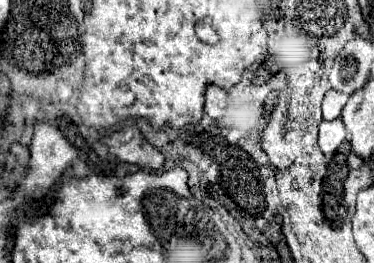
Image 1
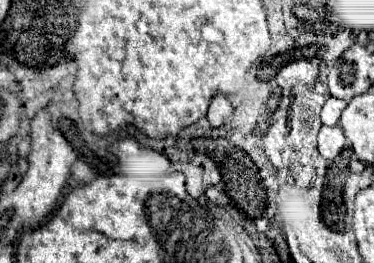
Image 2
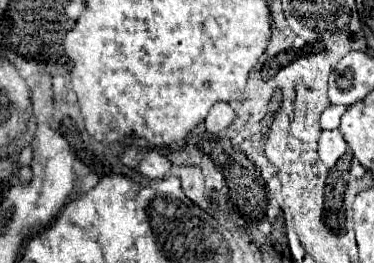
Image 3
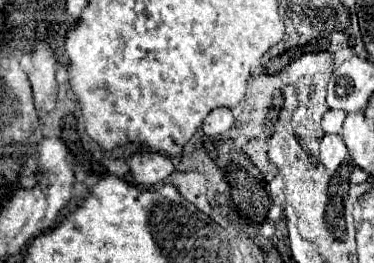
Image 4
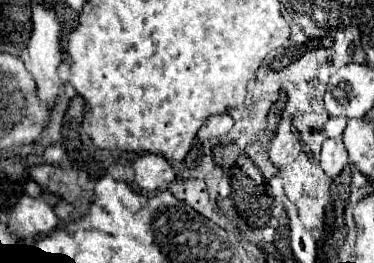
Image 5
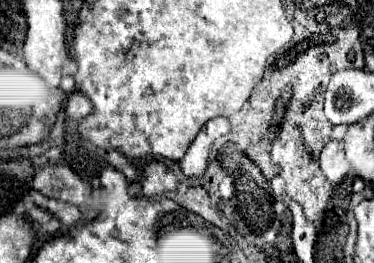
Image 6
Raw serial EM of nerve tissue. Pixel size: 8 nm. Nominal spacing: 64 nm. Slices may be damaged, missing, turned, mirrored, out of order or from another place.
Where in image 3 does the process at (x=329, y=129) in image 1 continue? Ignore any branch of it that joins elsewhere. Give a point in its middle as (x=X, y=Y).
(x=332, y=145)

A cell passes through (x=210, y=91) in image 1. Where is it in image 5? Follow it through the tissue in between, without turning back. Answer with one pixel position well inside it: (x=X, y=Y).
(x=216, y=126)

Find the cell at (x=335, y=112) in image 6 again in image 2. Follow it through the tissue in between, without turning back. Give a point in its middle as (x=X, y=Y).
(x=354, y=73)

